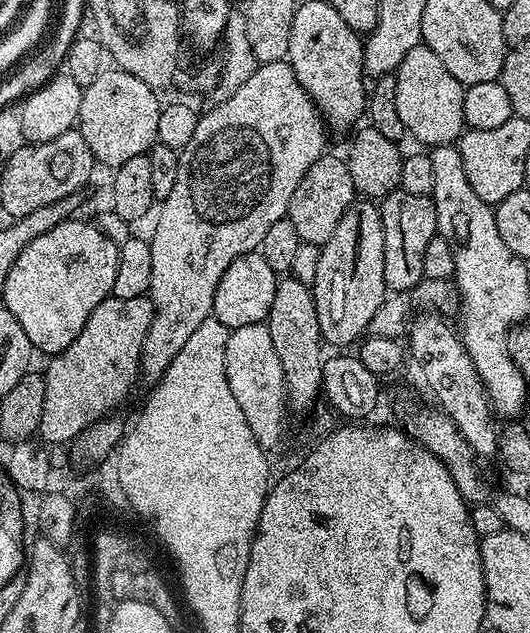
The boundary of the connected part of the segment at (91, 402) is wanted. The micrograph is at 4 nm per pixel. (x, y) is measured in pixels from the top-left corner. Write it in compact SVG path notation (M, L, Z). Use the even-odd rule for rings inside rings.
M147 295L141 297L129 297L128 299L117 299L109 297L93 309L89 321L85 321L85 329L60 355L54 356L45 370L43 380L45 381L45 409L41 409L41 425L37 435L44 444L70 444L78 440L79 436L92 427L100 419L108 418L111 411L118 403L127 399L127 394L135 387L135 382L140 382L141 368L139 358L143 356L143 342L151 328L151 322L155 316L155 306L151 304Z

